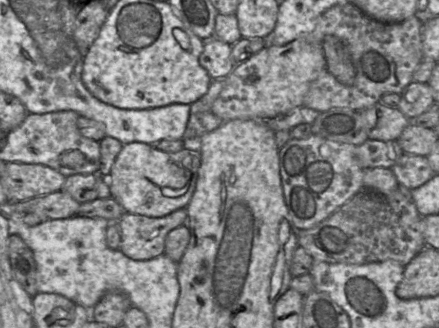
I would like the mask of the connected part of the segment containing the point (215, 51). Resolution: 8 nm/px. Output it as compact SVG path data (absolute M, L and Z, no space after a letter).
M212 37L210 42L204 44L203 52L199 56L200 65L207 71L212 80L224 79L236 65L232 58L232 45L223 42L217 37Z

